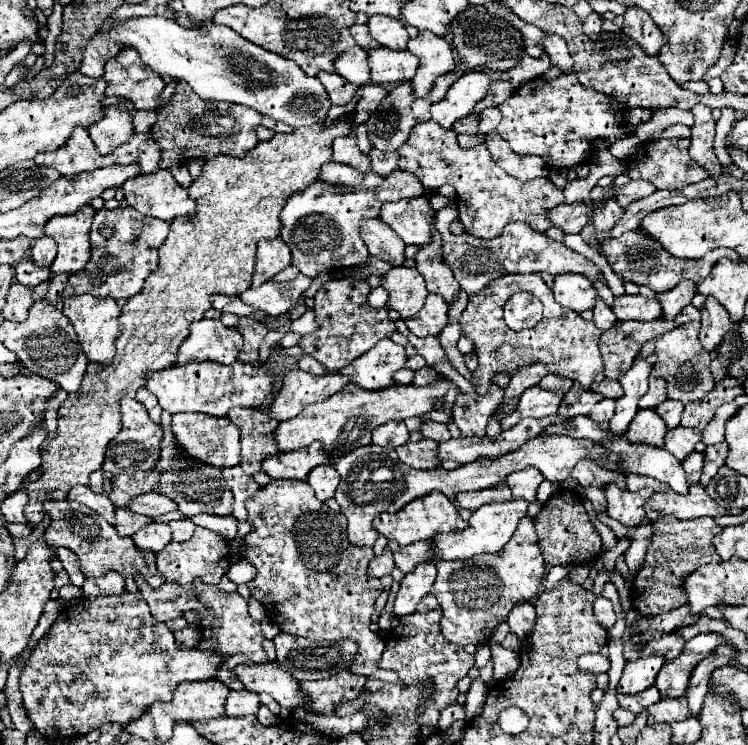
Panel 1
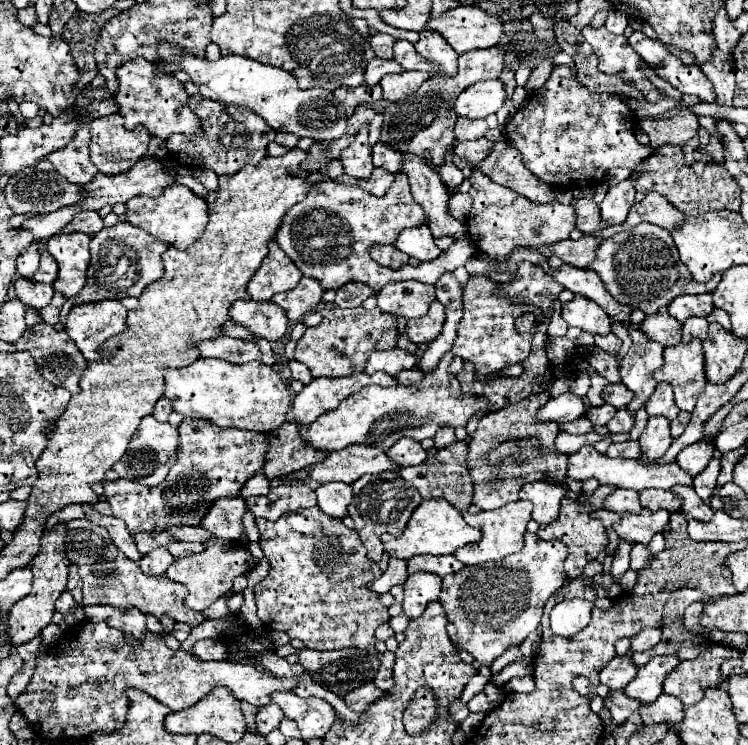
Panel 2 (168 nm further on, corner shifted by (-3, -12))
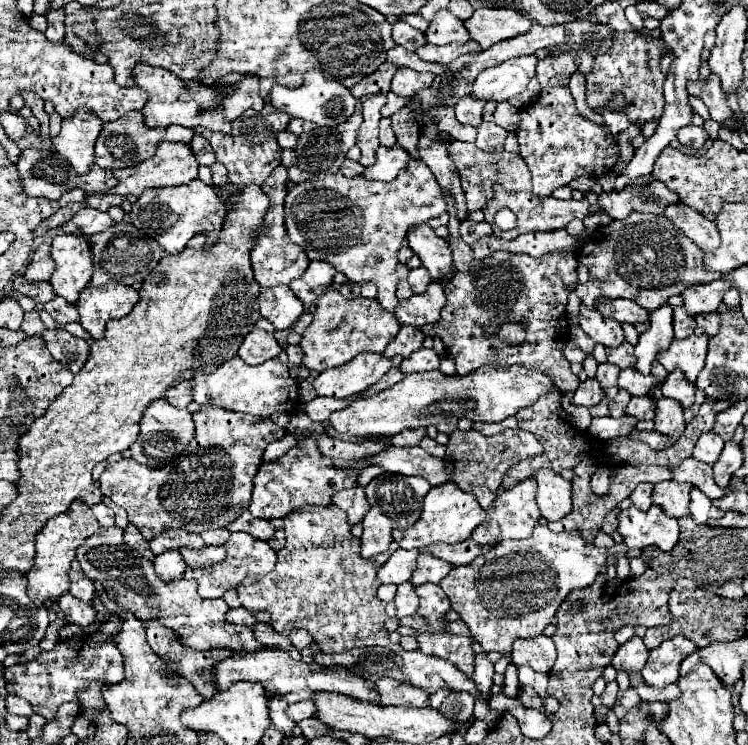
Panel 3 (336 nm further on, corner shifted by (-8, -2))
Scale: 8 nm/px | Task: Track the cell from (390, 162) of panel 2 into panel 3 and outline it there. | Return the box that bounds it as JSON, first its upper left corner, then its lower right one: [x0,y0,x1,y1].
[379,118,397,146]

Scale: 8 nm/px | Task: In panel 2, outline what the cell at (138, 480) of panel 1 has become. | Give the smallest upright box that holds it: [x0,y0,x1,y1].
[104,418,264,534]

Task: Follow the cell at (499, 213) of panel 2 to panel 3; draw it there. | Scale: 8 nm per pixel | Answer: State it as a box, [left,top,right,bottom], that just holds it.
[483,186,589,240]

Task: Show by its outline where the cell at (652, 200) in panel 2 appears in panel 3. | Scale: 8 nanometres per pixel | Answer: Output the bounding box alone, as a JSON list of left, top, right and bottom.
[665,202,721,254]

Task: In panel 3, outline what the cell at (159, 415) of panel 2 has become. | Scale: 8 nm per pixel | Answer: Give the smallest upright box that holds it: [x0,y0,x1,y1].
[165,382,193,408]

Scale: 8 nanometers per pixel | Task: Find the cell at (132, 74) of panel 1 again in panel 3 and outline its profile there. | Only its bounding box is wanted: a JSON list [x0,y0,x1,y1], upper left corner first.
[133,64,265,132]

